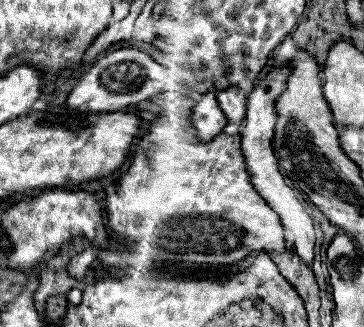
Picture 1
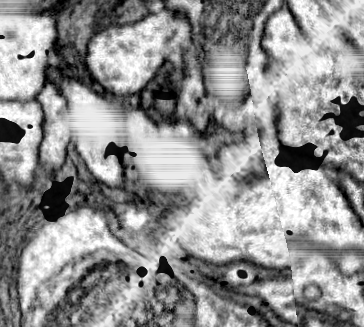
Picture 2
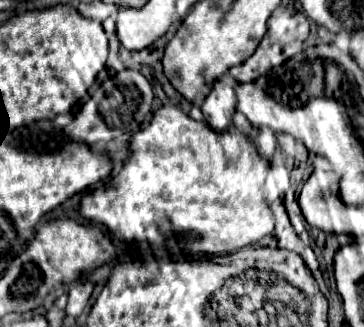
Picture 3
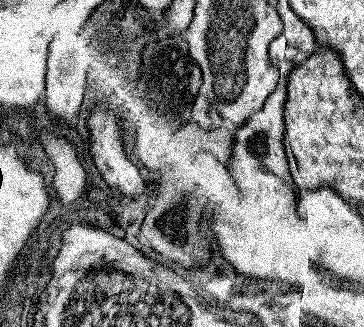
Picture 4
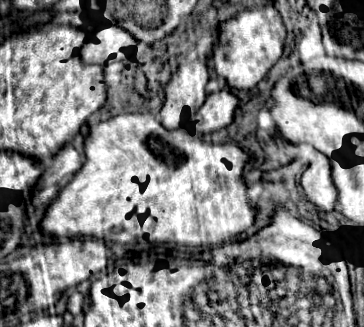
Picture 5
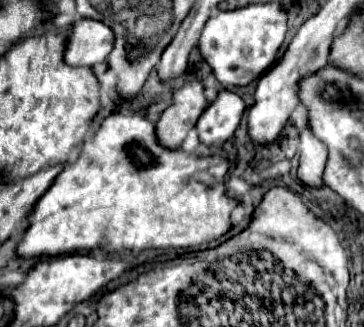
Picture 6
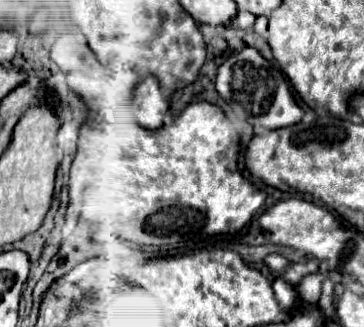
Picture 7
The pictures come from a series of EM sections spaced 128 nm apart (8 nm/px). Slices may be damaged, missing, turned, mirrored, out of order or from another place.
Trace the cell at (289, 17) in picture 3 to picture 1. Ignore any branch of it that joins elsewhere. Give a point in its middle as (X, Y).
(261, 111)

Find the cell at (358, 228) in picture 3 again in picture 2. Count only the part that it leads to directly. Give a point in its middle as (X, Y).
(53, 150)

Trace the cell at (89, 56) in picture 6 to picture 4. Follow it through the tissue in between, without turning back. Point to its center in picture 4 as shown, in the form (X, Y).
(294, 31)

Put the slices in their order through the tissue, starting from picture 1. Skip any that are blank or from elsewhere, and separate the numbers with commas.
1, 7, 3, 5, 6, 2, 4

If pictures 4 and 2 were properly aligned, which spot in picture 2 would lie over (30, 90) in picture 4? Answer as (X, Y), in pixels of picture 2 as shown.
(26, 89)

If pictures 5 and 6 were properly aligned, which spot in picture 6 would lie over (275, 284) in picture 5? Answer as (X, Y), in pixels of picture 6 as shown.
(272, 286)

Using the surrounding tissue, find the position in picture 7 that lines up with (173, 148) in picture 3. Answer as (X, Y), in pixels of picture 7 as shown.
(201, 144)

